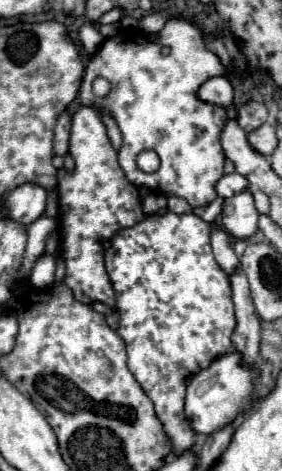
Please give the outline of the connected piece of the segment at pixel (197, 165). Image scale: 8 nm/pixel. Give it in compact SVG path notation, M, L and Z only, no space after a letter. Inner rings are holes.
M169 20L159 34L159 42L151 42L145 34L139 34L139 32L123 32L113 38L107 38L97 50L97 54L91 58L89 66L85 68L83 84L79 90L79 102L83 106L99 104L115 118L123 136L123 144L117 152L117 160L127 180L135 188L141 188L141 184L145 184L145 188L149 188L151 192L159 192L167 198L179 196L179 198L185 198L191 206L207 206L217 198L215 184L223 176L225 154L221 154L219 134L227 124L227 112L221 110L221 106L205 106L205 102L197 102L195 94L201 82L213 76L221 76L223 72L225 68L221 66L219 58L205 48L203 34L197 26L193 26L187 20ZM97 76L107 78L111 82L111 92L105 98L97 98L91 90L91 84ZM143 150L155 150L159 154L161 166L157 172L147 174L137 168L135 158Z

